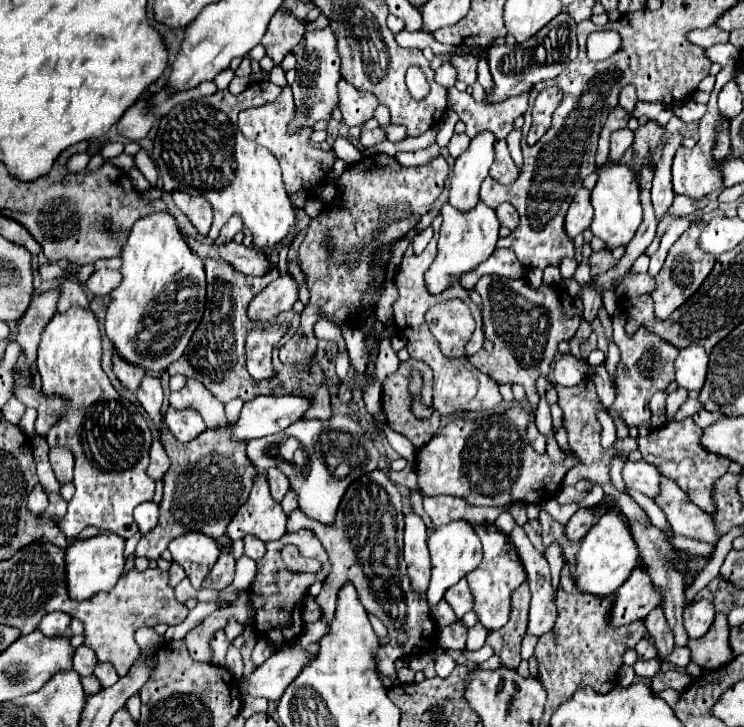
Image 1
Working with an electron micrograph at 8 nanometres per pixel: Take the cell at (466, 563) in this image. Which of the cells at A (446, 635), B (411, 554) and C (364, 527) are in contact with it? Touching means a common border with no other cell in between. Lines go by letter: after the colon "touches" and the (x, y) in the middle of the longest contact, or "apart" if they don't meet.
A: apart
B: touches (430, 561)
C: touches (428, 602)

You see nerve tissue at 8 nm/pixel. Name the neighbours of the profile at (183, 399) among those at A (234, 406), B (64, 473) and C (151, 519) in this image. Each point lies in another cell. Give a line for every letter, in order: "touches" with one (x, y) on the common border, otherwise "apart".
A: touches (225, 414)
B: apart
C: apart

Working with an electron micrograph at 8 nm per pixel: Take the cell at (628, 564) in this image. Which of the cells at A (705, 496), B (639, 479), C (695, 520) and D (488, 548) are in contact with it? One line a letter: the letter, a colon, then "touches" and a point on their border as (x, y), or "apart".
A: apart
B: apart
C: apart
D: apart

